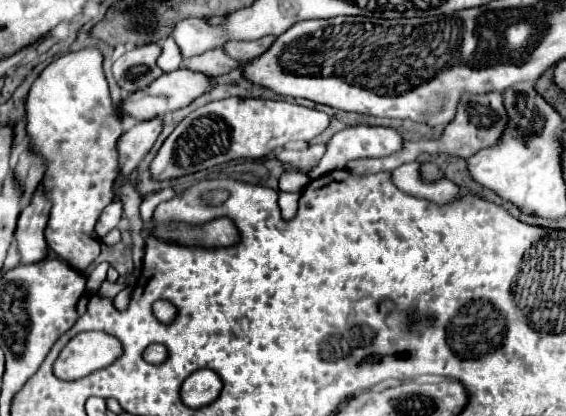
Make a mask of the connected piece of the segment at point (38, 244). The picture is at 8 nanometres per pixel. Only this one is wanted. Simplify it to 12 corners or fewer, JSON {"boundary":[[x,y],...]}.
{"boundary":[[38,184],[22,210],[16,240],[22,262],[46,258],[52,202]]}

